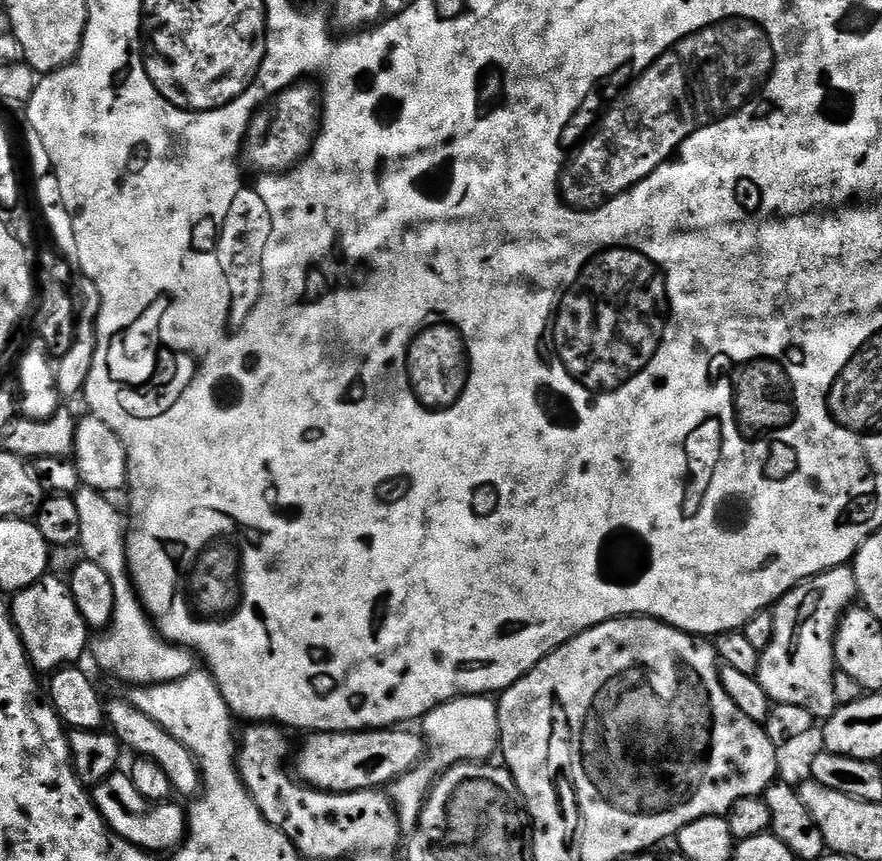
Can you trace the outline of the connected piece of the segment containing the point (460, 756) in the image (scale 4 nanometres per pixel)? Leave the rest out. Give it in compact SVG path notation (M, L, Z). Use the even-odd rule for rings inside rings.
M491 695L458 696L455 700L438 705L423 716L422 735L426 741L426 755L416 767L399 776L390 785L390 795L392 803L396 805L401 829L415 829L428 792L440 773L455 764L484 762L497 755L500 747L500 723L496 705L497 701Z

